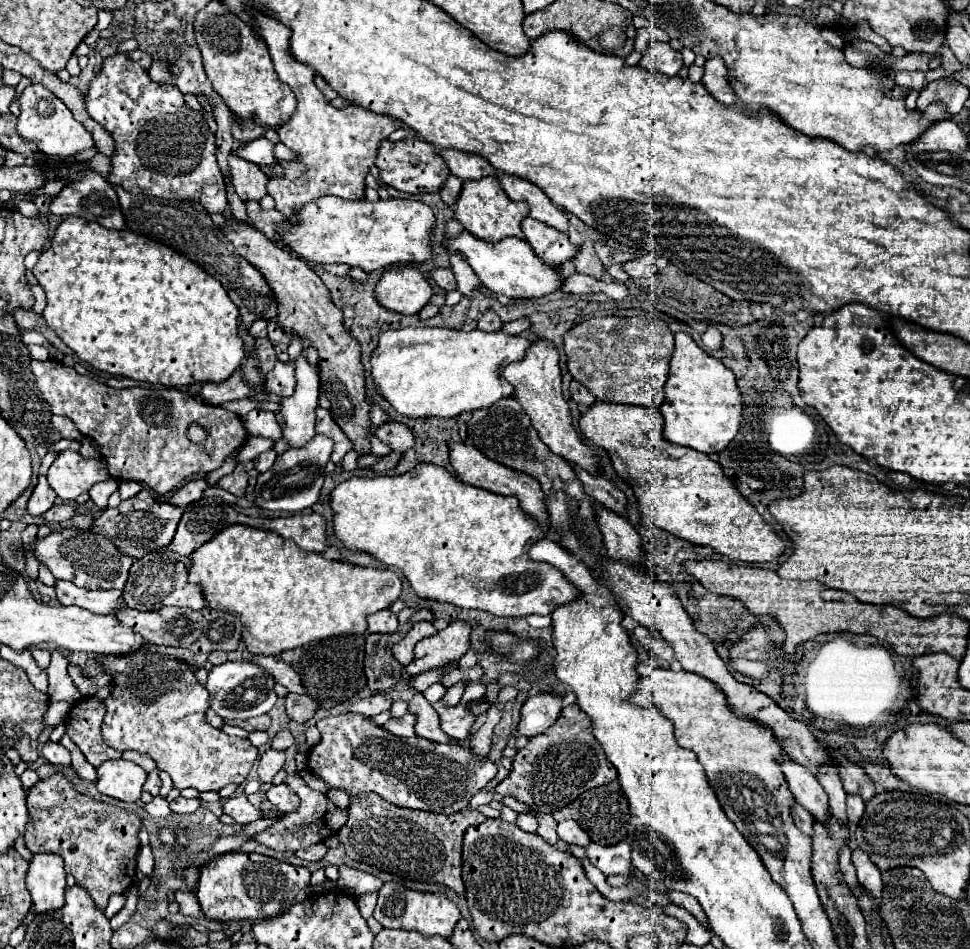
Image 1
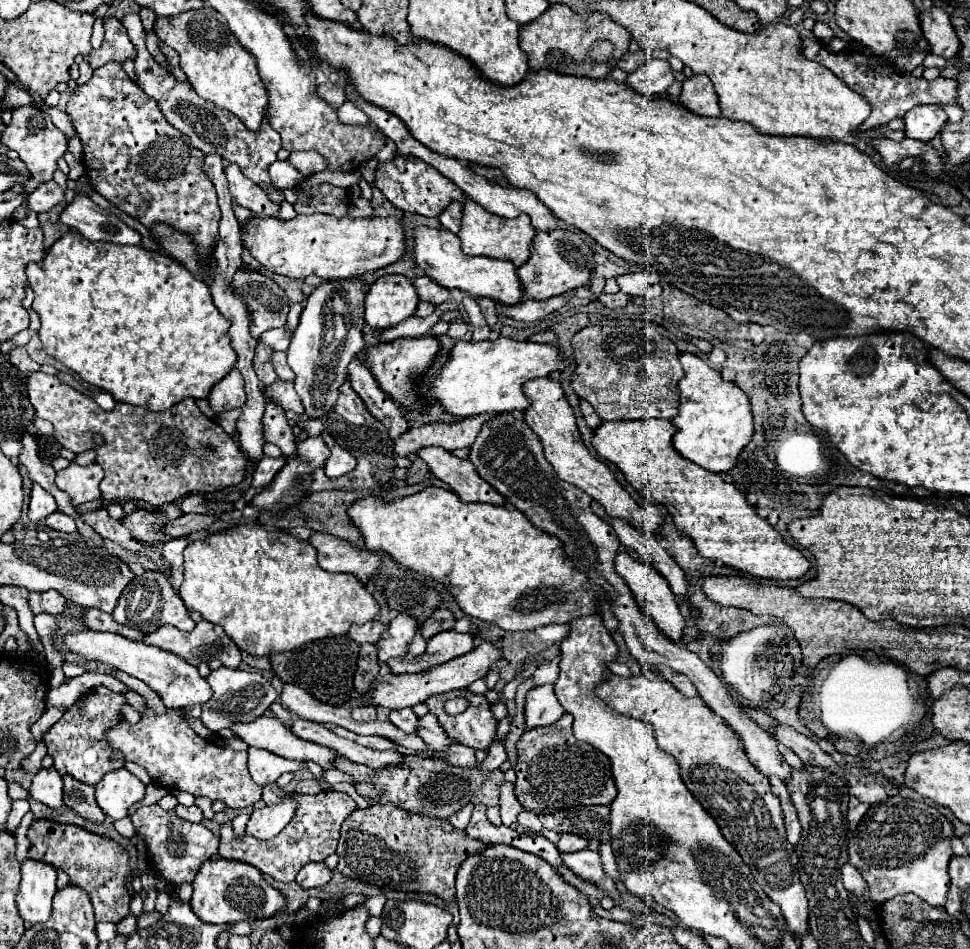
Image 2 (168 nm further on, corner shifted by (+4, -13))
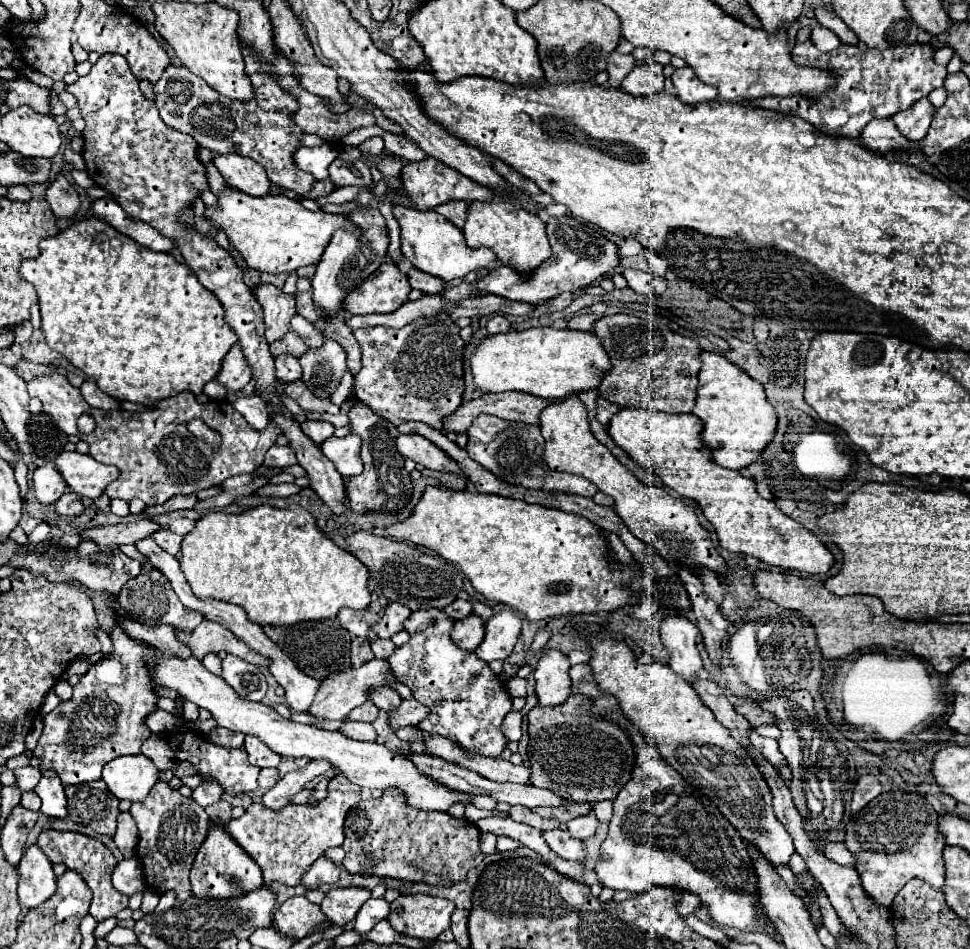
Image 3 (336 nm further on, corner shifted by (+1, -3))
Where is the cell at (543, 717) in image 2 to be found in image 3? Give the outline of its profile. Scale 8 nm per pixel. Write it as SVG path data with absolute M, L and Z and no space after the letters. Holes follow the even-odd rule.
M551 649L545 651L535 667L535 693L539 705L555 707L561 705L571 693L567 655Z

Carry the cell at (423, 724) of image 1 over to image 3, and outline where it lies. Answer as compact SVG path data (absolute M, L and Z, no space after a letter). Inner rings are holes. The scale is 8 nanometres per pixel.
M377 687L375 691L369 693L369 699L371 699L379 709L383 709L383 711L387 711L387 713L393 711L395 707L399 707L399 703L403 701L397 691L387 689L387 687Z

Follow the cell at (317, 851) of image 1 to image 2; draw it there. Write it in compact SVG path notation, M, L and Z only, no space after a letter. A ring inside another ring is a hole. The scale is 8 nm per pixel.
M308 863L296 875L296 883L302 889L320 889L332 879L332 871L324 863Z

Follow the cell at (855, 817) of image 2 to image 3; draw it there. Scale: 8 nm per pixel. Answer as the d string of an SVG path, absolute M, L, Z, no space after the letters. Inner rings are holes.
M863 775L859 777L859 781L855 783L853 789L853 801L851 801L851 811L859 813L871 799L875 799L881 793L881 783L877 781L877 777L873 775Z

